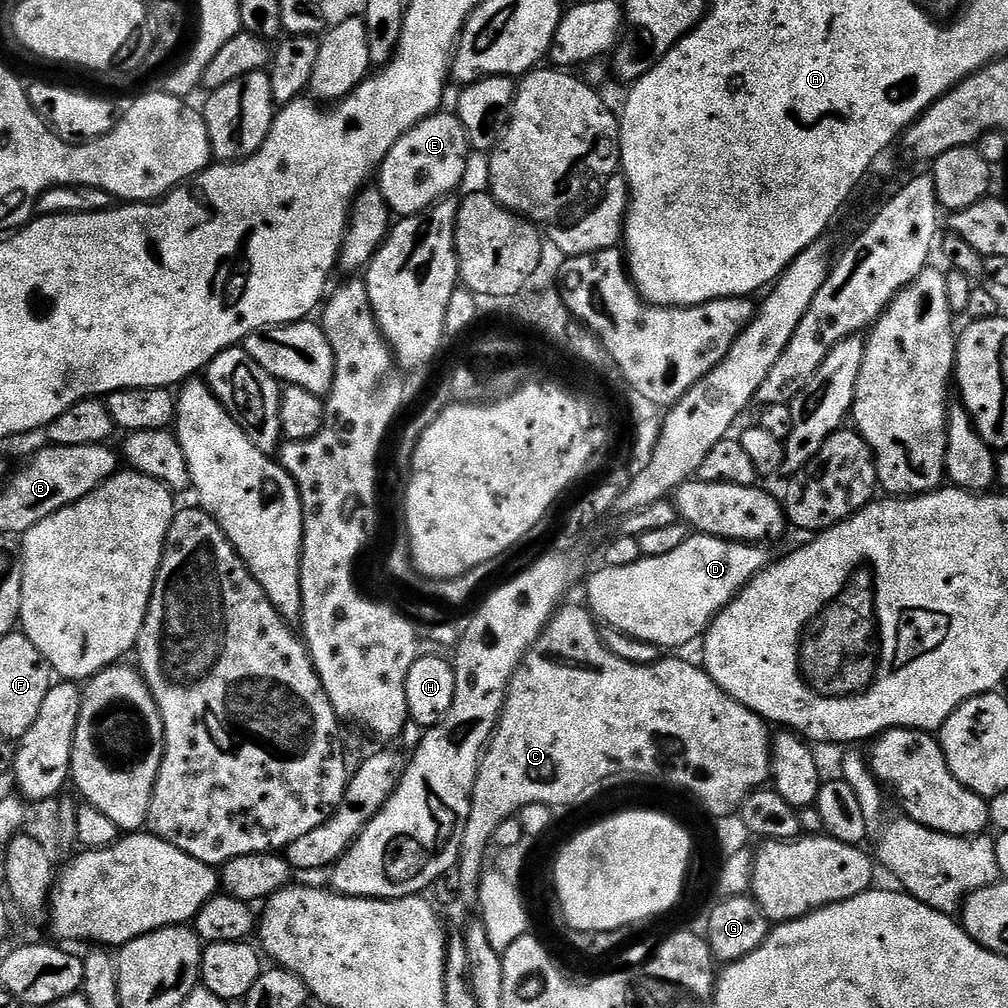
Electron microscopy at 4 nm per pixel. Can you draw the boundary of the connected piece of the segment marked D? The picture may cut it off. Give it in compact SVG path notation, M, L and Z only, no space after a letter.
M692 534L678 550L665 554L663 558L643 557L630 566L600 569L588 580L587 607L593 613L604 612L603 623L617 628L628 636L642 642L655 644L661 650L680 648L691 640L699 641L712 625L712 620L739 592L770 563L767 547L760 544L741 544L738 540L723 540L717 536Z

